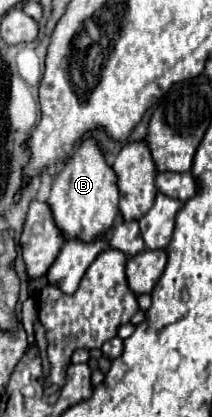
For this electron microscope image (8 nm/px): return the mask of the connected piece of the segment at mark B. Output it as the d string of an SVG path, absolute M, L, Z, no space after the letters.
M87 138L63 166L63 170L55 176L51 196L47 200L55 226L61 230L65 238L75 238L83 242L95 242L99 236L105 236L119 212L119 190L117 176L111 166L105 162L105 154L97 146L93 138Z

